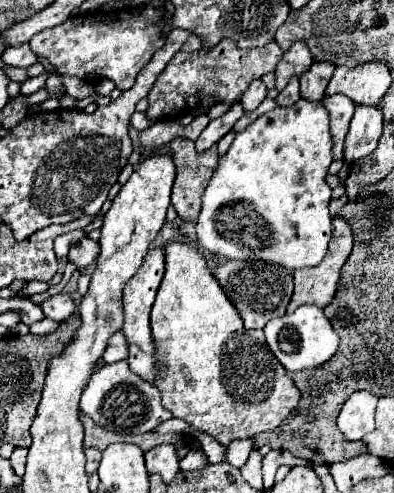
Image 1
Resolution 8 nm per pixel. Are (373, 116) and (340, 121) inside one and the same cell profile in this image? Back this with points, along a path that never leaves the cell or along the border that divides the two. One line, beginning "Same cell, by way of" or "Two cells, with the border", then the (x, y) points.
Two cells, with the border (345, 161), (345, 141), (350, 129), (352, 118), (354, 117), (355, 105)

